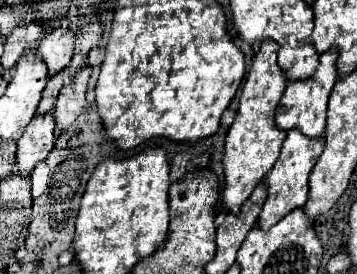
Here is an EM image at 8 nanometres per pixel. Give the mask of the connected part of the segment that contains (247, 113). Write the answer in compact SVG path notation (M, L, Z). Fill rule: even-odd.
M265 39L259 47L259 53L253 57L251 71L247 75L247 81L243 85L241 97L239 97L239 111L229 127L227 139L225 139L225 155L223 155L223 169L225 169L225 189L221 203L231 213L239 213L241 205L247 201L255 185L271 171L279 157L279 149L285 141L285 131L277 127L275 123L275 109L281 101L281 95L287 87L287 79L277 67L277 43L271 39Z

